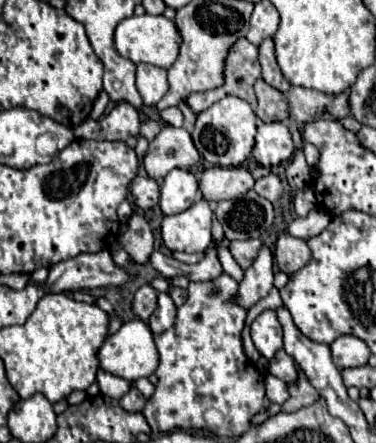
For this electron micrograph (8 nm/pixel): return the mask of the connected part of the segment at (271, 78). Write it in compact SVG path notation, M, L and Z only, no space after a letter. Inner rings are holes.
M264 39L260 45L260 65L262 65L262 77L268 85L272 85L274 89L288 93L290 91L290 83L282 77L282 71L276 63L274 57L274 41L272 39Z

